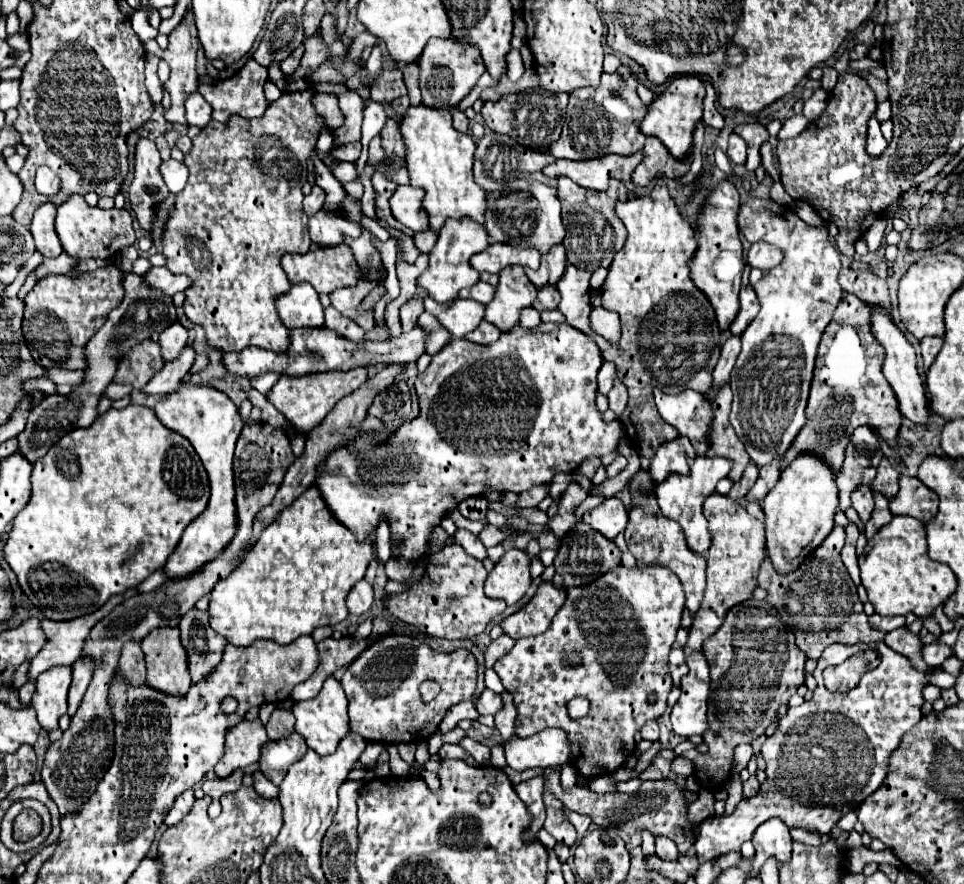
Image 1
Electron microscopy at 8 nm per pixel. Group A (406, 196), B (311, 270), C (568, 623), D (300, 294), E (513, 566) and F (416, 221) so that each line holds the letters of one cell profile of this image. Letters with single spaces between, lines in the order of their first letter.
A F
B
C
D
E

